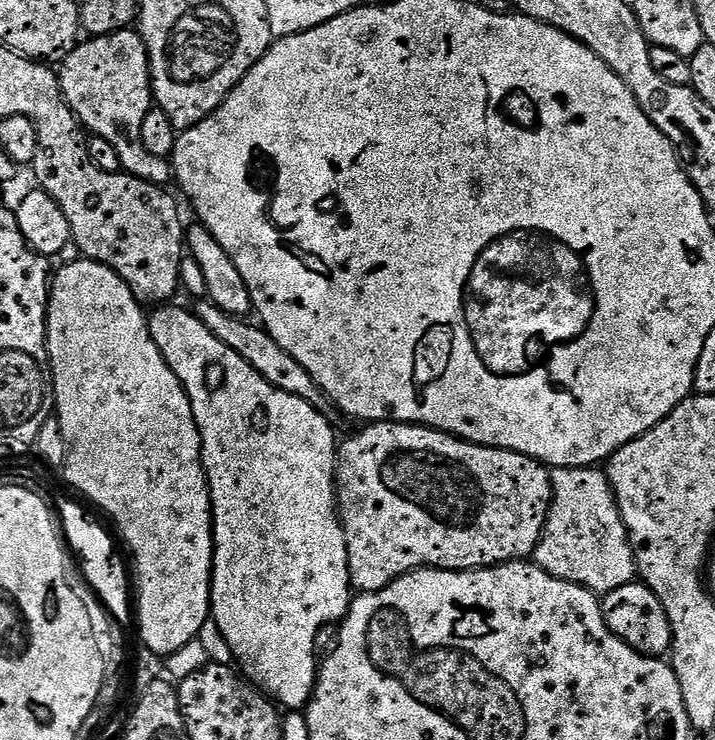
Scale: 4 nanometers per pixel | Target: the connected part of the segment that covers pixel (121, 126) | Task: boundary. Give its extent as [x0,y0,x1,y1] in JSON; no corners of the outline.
[58,30,174,186]

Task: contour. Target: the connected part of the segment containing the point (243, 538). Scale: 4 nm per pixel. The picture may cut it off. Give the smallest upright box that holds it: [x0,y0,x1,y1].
[147,306,354,710]

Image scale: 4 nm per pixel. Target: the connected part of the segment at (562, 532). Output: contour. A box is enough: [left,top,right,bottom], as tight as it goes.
[534,468,637,594]

